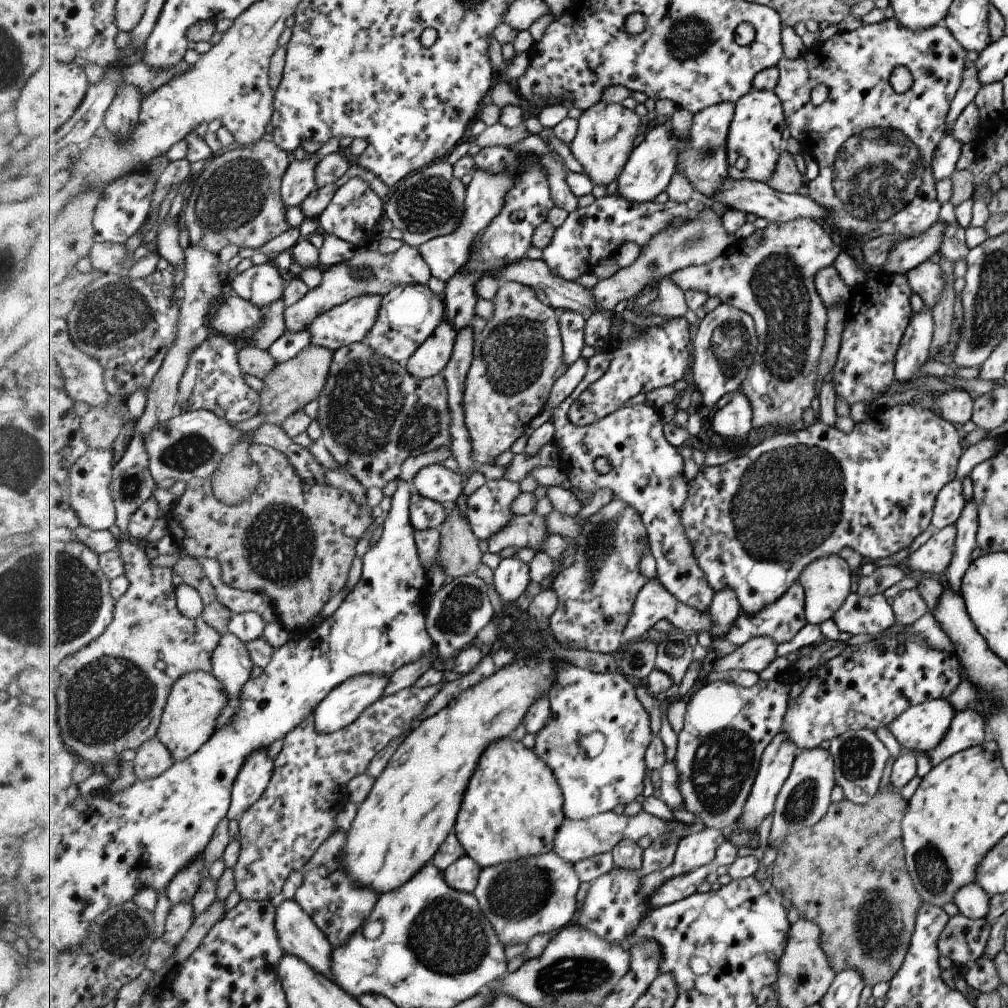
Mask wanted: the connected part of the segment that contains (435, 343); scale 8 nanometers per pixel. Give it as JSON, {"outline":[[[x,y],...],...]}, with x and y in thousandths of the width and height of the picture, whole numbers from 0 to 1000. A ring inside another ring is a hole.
{"outline":[[[439,318],[439,321],[432,327],[432,331],[426,333],[423,340],[408,353],[403,363],[406,371],[415,376],[438,372],[450,352],[453,339],[454,328],[447,323],[447,319]]]}

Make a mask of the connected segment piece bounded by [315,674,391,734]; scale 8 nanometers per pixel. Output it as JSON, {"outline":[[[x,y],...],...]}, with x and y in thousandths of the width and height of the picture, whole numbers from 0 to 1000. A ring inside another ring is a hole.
{"outline":[[[356,669],[352,673],[342,675],[334,683],[324,688],[322,694],[316,698],[313,705],[313,720],[318,728],[330,728],[338,722],[346,721],[372,696],[378,695],[382,685],[386,681],[388,671],[374,671],[374,669]]]}

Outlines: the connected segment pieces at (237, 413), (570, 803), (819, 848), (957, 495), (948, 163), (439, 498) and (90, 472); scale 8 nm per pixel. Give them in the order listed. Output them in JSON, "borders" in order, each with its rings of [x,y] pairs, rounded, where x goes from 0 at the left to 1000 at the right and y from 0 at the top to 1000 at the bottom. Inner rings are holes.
{"borders":[[[[211,330],[188,355],[184,373],[178,381],[177,404],[182,410],[205,406],[229,421],[247,417],[259,409],[259,389],[251,387],[243,375],[238,362],[237,349],[232,337]]],[[[559,657],[554,662],[551,677],[546,687],[547,708],[543,712],[543,720],[532,729],[530,745],[537,754],[541,754],[547,764],[554,771],[560,788],[560,806],[562,812],[575,814],[590,809],[610,804],[614,798],[622,800],[626,796],[636,793],[640,784],[642,772],[641,748],[648,736],[648,722],[644,706],[632,692],[630,681],[614,666],[609,668],[590,668],[586,665],[573,663],[568,659]],[[595,726],[599,730],[597,745],[588,752],[584,752],[578,744],[578,732]]],[[[888,784],[880,786],[875,785],[867,791],[867,793],[857,800],[848,799],[842,794],[835,793],[823,799],[823,805],[816,810],[816,813],[813,813],[813,817],[809,817],[809,821],[799,821],[797,824],[788,826],[782,830],[780,837],[773,841],[772,849],[766,863],[766,876],[769,881],[776,886],[781,893],[784,893],[786,899],[794,906],[794,911],[798,910],[805,915],[809,915],[809,919],[813,921],[813,940],[816,943],[818,950],[822,953],[822,958],[828,966],[832,966],[838,960],[848,962],[856,972],[856,978],[866,978],[872,974],[882,974],[883,970],[888,968],[888,964],[892,962],[896,954],[900,939],[903,936],[904,927],[906,927],[908,910],[910,902],[914,899],[914,891],[905,881],[904,871],[899,863],[897,855],[897,844],[895,841],[893,816],[899,806],[899,796],[894,792],[893,788]]],[[[942,476],[930,487],[923,520],[927,526],[944,521],[953,508],[957,496],[954,490],[953,476]]],[[[942,132],[934,136],[928,146],[922,165],[928,182],[942,176],[952,153],[953,144],[953,141],[949,137],[945,137]]],[[[438,458],[420,463],[409,478],[417,491],[441,502],[451,498],[460,489],[459,472]]],[[[88,445],[70,464],[69,468],[69,499],[76,508],[80,520],[100,527],[115,520],[116,506],[110,490],[112,478],[111,446]]]]}

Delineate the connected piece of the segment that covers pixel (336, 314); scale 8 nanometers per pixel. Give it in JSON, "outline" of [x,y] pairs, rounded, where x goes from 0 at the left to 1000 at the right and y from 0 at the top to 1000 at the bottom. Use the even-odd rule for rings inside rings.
{"outline":[[[380,292],[355,294],[338,302],[338,304],[331,304],[318,313],[314,313],[313,319],[307,321],[306,328],[309,329],[310,341],[327,345],[332,349],[338,344],[362,338],[368,325],[372,325],[372,319],[376,317],[376,308],[380,304],[381,296]]]}

